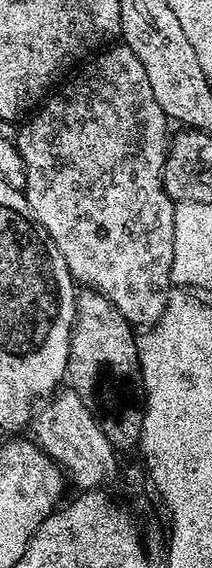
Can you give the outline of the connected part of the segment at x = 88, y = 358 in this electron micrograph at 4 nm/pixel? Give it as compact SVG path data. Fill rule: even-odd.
M84 290L76 298L76 321L72 324L70 354L66 380L71 391L82 398L86 410L96 415L102 434L113 448L135 449L142 434L144 393L138 387L137 376L140 367L140 346L133 325L100 292ZM132 412L136 412L132 416Z

